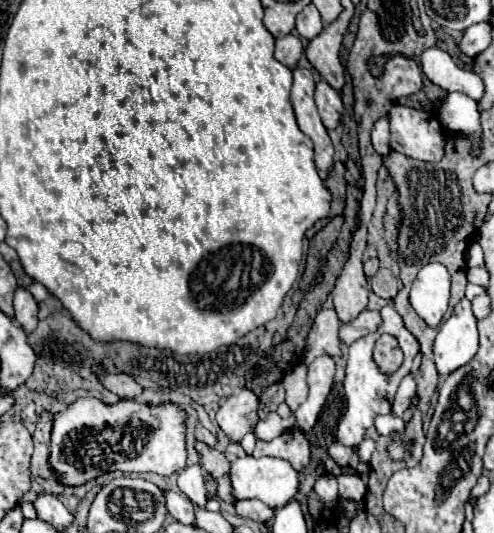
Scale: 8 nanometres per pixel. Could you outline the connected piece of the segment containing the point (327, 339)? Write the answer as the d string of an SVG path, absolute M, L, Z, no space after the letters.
M321 308L313 320L313 326L309 330L307 336L307 344L305 344L305 354L303 354L303 362L311 364L317 356L339 356L339 328L341 328L341 320L337 318L335 310L325 310Z

